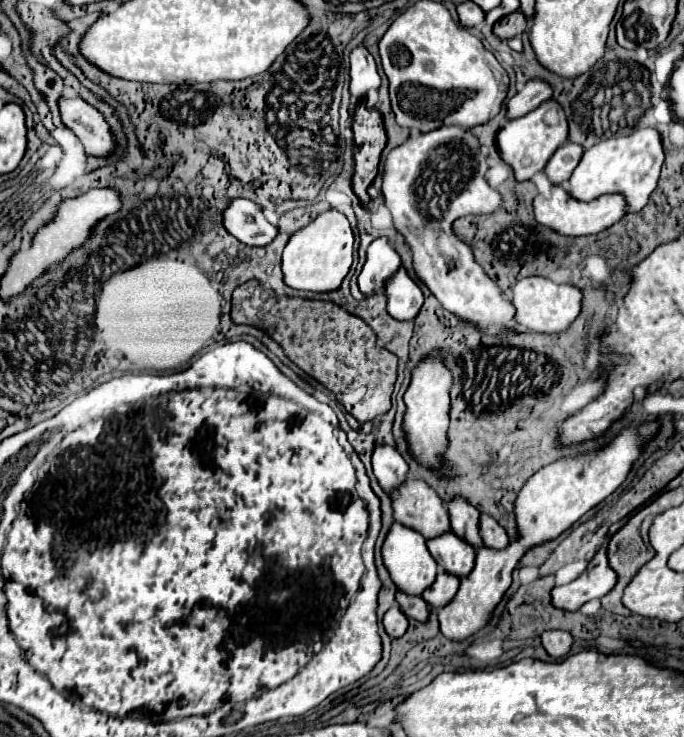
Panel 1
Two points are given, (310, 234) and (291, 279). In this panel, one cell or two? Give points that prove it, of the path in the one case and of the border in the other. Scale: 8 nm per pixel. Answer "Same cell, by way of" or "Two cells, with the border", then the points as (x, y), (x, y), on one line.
Same cell, by way of (301, 257)

